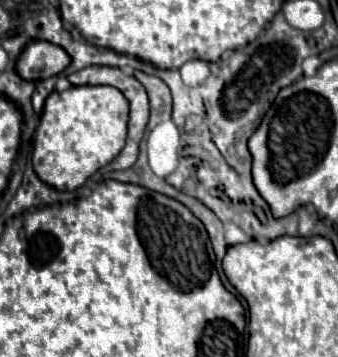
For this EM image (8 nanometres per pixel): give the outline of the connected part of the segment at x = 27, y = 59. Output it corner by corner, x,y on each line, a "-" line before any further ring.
46,40
30,42
16,60
18,74
24,80
32,80
32,82
58,76
68,64
70,64
70,56
66,54
66,50

